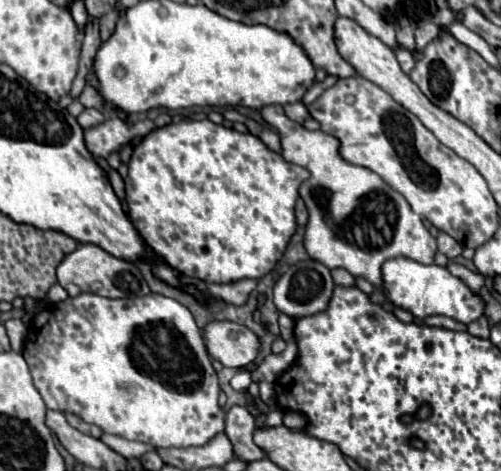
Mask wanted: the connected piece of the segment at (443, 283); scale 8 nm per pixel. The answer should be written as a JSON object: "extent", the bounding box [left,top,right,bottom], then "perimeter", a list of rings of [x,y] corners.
{"extent":[383,258,485,324],"perimeter":[[[397,258],[383,264],[383,288],[387,300],[395,306],[409,310],[415,318],[427,318],[433,314],[449,316],[463,324],[469,324],[485,314],[485,300],[475,294],[461,278],[453,276],[447,268],[437,264],[417,264],[409,258]]]}

